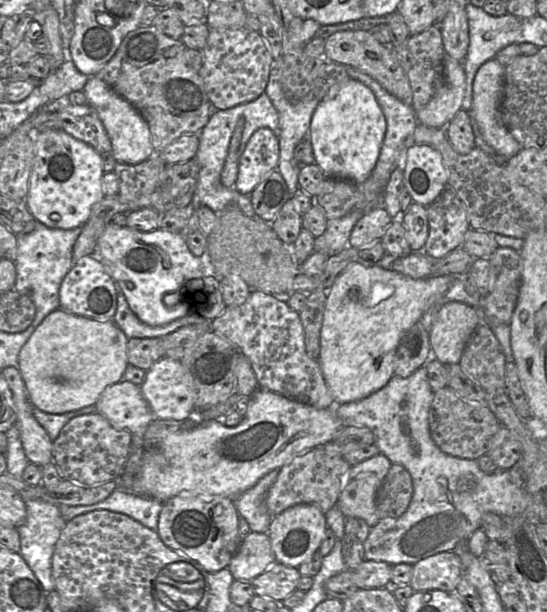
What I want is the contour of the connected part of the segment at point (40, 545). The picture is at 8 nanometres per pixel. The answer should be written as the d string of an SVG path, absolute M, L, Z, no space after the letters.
M31 499L26 503L26 519L18 526L20 535L20 555L41 583L43 589L48 593L55 590L52 572L52 557L55 545L66 525L58 505L42 499Z

